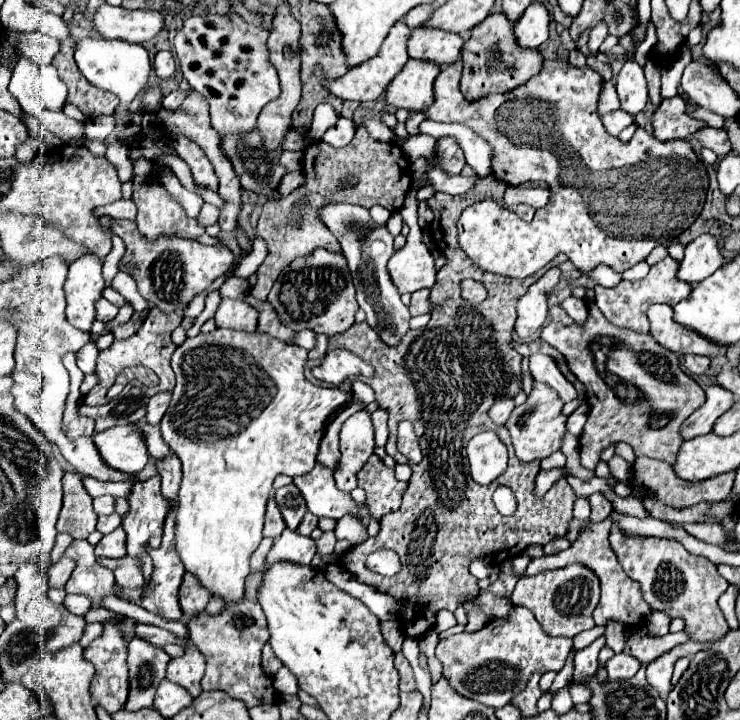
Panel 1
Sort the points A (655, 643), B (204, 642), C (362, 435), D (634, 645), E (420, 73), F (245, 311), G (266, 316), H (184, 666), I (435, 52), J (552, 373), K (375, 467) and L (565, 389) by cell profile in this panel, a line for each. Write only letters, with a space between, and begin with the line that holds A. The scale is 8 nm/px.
A D
B
C
E
F
G
H
I
J L
K

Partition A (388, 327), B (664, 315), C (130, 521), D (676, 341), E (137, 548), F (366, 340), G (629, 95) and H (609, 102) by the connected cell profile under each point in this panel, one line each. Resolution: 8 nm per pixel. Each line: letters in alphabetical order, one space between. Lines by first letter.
A
B D
C E
F
G
H

